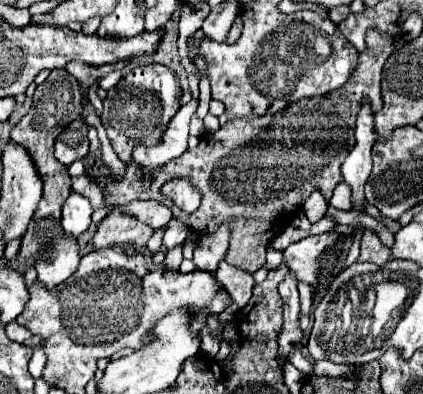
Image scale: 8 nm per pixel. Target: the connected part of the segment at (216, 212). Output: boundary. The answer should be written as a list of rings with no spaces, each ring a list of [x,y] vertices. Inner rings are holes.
[[[377,31],[367,33],[367,51],[359,55],[359,63],[351,79],[331,95],[323,99],[299,99],[279,111],[277,115],[251,117],[251,119],[229,119],[217,133],[201,137],[201,143],[193,151],[185,151],[181,157],[165,163],[155,175],[151,187],[141,185],[141,169],[133,161],[127,165],[127,175],[123,181],[115,181],[109,175],[103,183],[109,189],[107,203],[127,203],[133,199],[157,200],[169,207],[174,217],[199,235],[213,235],[221,225],[229,225],[229,249],[225,261],[247,273],[255,273],[265,265],[267,245],[279,231],[291,223],[293,215],[299,213],[301,205],[313,191],[321,191],[325,201],[331,199],[335,185],[343,179],[341,165],[347,157],[349,147],[343,143],[323,145],[321,141],[289,141],[293,135],[303,135],[307,129],[307,119],[343,119],[345,127],[339,133],[349,133],[355,129],[355,121],[363,99],[369,99],[371,111],[381,109],[379,79],[387,57],[393,51],[391,39],[383,39]],[[171,177],[187,177],[195,189],[201,193],[201,205],[195,213],[186,213],[161,193],[161,187]]]

